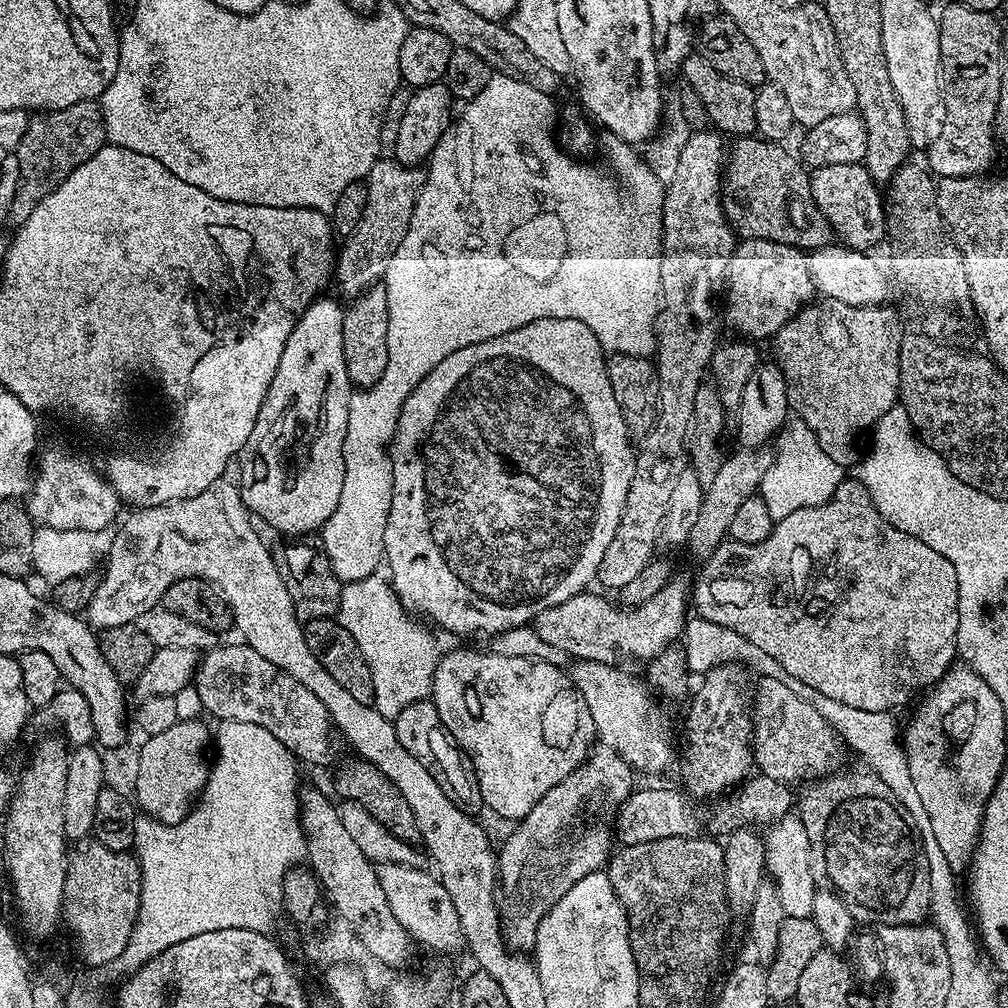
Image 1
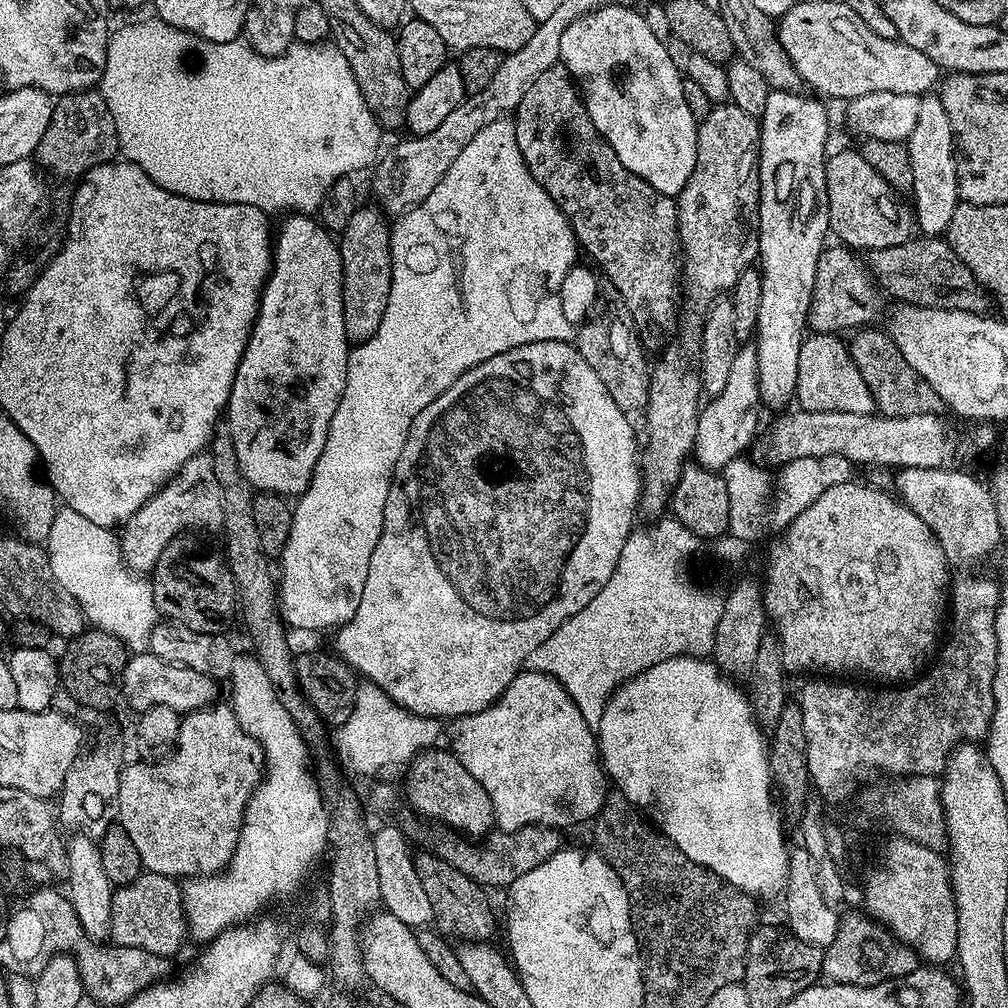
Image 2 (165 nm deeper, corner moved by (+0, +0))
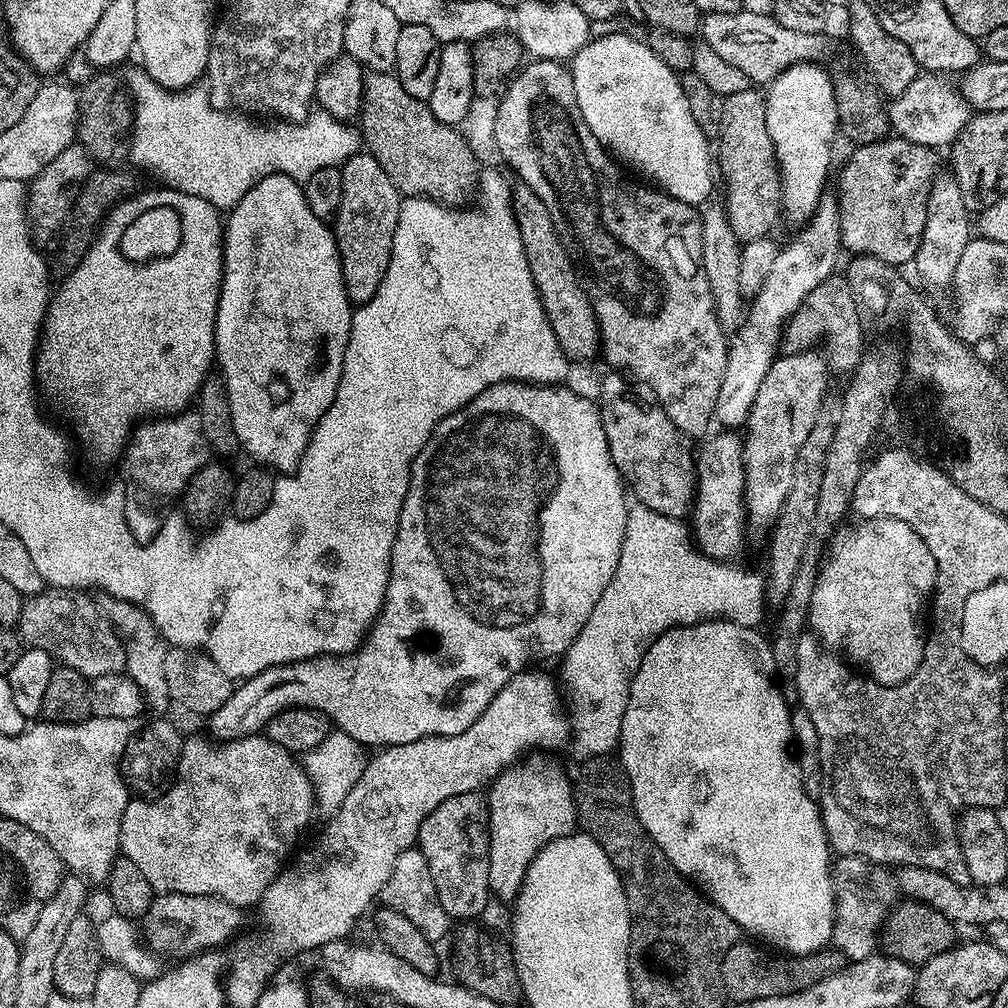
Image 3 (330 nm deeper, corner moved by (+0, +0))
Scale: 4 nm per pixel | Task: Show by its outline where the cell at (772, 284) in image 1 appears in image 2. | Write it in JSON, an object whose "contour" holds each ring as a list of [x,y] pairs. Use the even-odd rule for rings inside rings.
{"contour":[[[844,246],[825,247],[818,258],[818,268],[814,274],[814,290],[808,311],[807,327],[816,334],[844,334],[847,328],[859,329],[871,325],[880,316],[881,289],[863,263],[856,261],[857,253]]]}

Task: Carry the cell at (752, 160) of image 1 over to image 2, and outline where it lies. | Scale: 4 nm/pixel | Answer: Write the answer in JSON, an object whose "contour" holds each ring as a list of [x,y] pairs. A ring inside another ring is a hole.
{"contour":[[[913,238],[898,246],[868,252],[866,258],[869,273],[886,292],[888,290],[897,296],[897,301],[916,304],[919,308],[953,308],[981,314],[989,311],[988,293],[964,265],[962,258],[954,254],[947,239]]]}

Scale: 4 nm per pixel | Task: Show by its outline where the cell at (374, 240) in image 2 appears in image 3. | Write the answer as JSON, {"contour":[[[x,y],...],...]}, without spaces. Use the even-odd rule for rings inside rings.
{"contour":[[[366,150],[345,160],[339,169],[342,174],[342,202],[334,217],[336,245],[346,294],[353,305],[359,306],[378,294],[378,286],[382,286],[382,278],[386,278],[402,197],[394,182],[390,182],[386,170],[382,170]]]}

